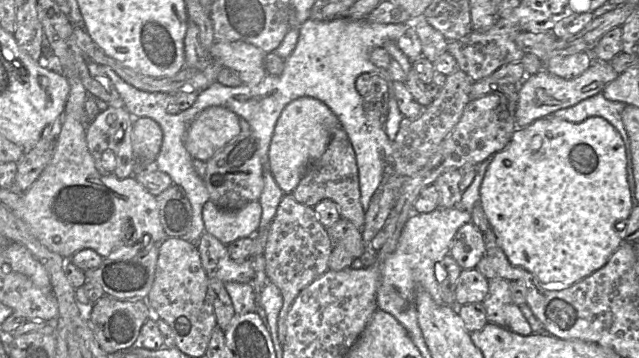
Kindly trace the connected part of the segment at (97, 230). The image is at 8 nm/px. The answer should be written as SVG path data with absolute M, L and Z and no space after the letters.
M69 77L67 80L70 85L69 96L65 105L62 120L56 129L56 141L52 158L37 180L21 194L21 216L19 218L29 226L35 237L42 245L65 259L69 259L73 254L84 249L94 250L99 256L106 258L111 253L117 252L119 250L129 250L138 241L141 241L141 238L145 234L150 235L151 242L160 244L164 239L167 238L167 235L160 222L156 197L150 194L140 183L136 181L133 176L125 179L119 179L114 176L103 176L99 173L95 166L94 160L89 153L86 142L86 125L88 123L85 115L84 105L88 96L88 92L78 77Z

